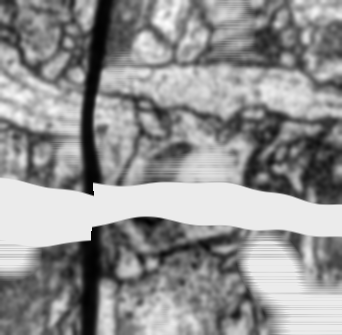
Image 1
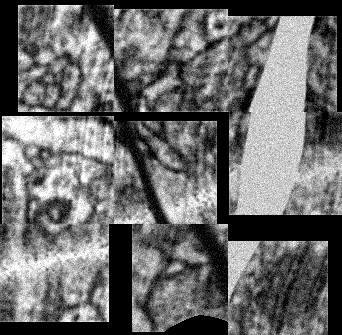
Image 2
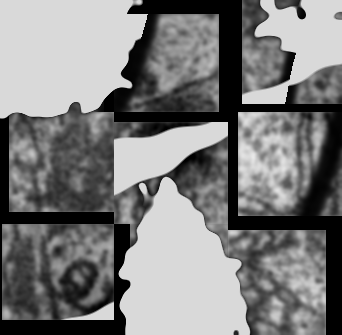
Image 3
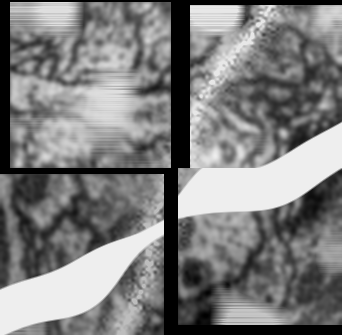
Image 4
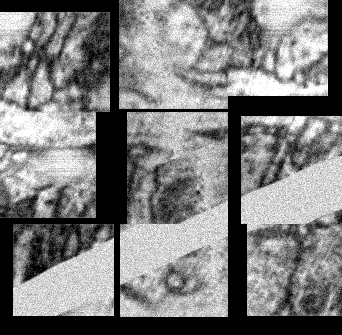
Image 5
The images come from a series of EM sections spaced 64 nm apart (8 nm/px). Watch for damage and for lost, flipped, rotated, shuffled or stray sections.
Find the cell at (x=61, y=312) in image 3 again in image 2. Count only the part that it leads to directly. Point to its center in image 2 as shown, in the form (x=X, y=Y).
(x=40, y=241)

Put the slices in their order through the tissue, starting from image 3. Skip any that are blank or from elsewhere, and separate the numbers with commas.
3, 2, 4, 5, 1

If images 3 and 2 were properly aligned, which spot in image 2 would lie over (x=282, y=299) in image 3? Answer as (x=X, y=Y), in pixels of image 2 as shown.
(x=312, y=98)

